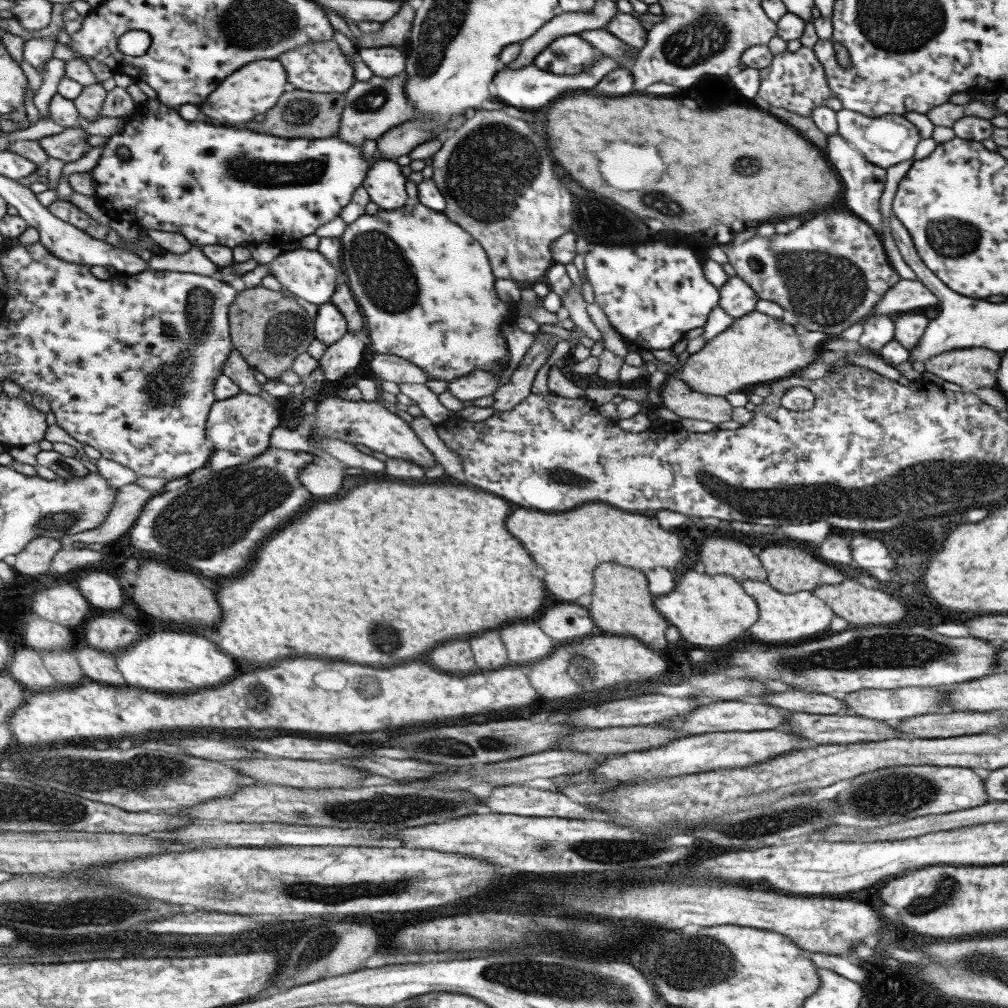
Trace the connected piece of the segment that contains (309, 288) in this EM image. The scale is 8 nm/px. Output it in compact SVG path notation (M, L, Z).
M301 248L281 252L273 261L263 265L267 266L271 270L270 275L277 278L289 291L318 306L329 303L337 289L338 270L318 250Z

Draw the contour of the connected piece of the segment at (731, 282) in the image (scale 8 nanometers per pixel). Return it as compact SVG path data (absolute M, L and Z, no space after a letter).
M737 275L729 277L725 284L718 288L718 295L718 305L733 319L752 312L758 300L752 288Z

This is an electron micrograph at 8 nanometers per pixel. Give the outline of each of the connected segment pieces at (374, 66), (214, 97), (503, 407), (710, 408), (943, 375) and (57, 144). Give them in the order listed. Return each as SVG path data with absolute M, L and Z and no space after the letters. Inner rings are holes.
M392 46L359 49L360 59L373 74L389 78L405 70L405 49Z
M279 59L256 60L228 76L223 81L223 86L219 86L205 102L198 106L200 116L223 124L229 124L229 120L231 124L243 124L253 120L257 114L266 115L271 108L277 106L279 98L289 89L289 75Z
M539 338L533 340L533 344L523 354L512 372L513 374L509 376L509 380L492 393L494 401L491 407L496 410L495 413L511 410L530 394L529 390L537 370L547 362L547 357L553 352L553 349L551 346L543 346L543 342Z
M677 377L667 380L660 393L662 406L679 419L707 420L718 428L731 426L731 405L725 397L704 395L687 388Z
M987 348L956 349L943 352L924 360L924 370L932 375L961 387L967 392L982 388L995 388L996 370L1000 363L1000 356Z
M66 127L61 134L47 136L38 141L49 156L66 163L81 160L85 152L91 150L91 144L87 142L88 136L81 127Z

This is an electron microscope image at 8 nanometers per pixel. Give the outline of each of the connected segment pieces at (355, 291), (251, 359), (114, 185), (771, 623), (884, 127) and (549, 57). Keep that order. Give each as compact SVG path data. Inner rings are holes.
M421 203L405 204L393 210L379 209L375 214L359 214L344 228L342 235L338 238L340 242L340 260L341 273L344 281L350 288L354 300L360 308L360 313L364 318L368 332L371 347L375 353L391 354L393 356L404 358L422 368L427 374L428 380L442 380L445 382L453 381L455 378L469 374L473 370L481 371L503 371L507 366L504 360L509 359L507 345L499 326L501 324L510 324L516 319L515 307L498 299L496 292L493 292L493 278L489 272L487 256L481 250L481 246L471 240L468 232L461 230L457 224L453 224L442 212L437 212L423 206Z
M265 286L243 290L230 308L230 332L234 349L256 370L265 374L270 380L279 379L283 372L293 368L295 359L308 352L309 346L316 340L316 318L311 318L309 312L281 291L269 290Z
M156 99L156 100L147 100L147 101L146 101L146 102L145 102L145 103L143 103L143 104L142 104L142 105L141 105L141 106L137 106L137 108L136 108L136 109L135 109L135 110L134 110L134 111L133 111L133 112L132 112L132 113L131 113L131 114L130 114L130 116L128 116L128 118L129 118L129 119L131 119L131 120L129 120L129 121L127 121L127 124L126 124L126 125L125 125L125 128L124 128L124 129L123 129L123 130L122 130L122 131L121 131L121 132L120 132L120 133L119 133L119 134L116 134L116 135L113 135L113 136L112 136L112 137L110 137L110 138L108 138L108 139L107 139L107 143L106 143L106 144L105 144L105 145L104 145L104 149L103 149L103 151L102 151L102 153L101 153L101 155L100 155L100 157L99 157L99 159L98 159L98 161L97 161L97 165L95 165L95 167L93 167L93 169L91 169L91 171L93 171L93 172L94 172L94 183L95 183L95 184L96 184L96 194L94 194L94 196L95 196L95 198L96 198L96 200L97 200L97 202L98 202L98 203L99 203L99 204L100 204L100 205L101 205L101 206L102 206L102 207L103 207L103 208L106 208L106 209L107 209L107 210L108 210L108 212L109 212L109 213L110 213L110 217L113 217L113 218L117 218L117 219L119 219L119 220L126 220L126 221L128 221L128 222L129 222L129 223L131 223L131 224L133 224L133 226L141 226L141 227L144 227L144 228L146 228L146 229L153 229L153 230L163 230L163 231L165 231L165 232L178 232L178 233L181 233L181 234L182 234L182 235L183 235L183 236L185 236L185 238L187 238L187 240L189 240L189 242L191 242L191 244L192 244L192 245L195 245L195 246L197 246L197 247L199 247L199 248L201 248L201 247L202 247L202 246L207 246L207 244L220 244L220 245L223 245L223 246L228 246L228 247L231 247L231 248L235 248L235 246L251 246L251 245L253 245L253 244L254 244L254 245L255 245L255 244L259 244L259 243L261 243L261 242L267 242L267 244L270 244L270 245L271 245L271 246L277 246L277 247L280 247L280 246L281 246L281 245L284 245L284 244L288 244L288 243L289 243L289 242L292 242L292 241L294 241L294 240L297 240L297 239L300 239L300 238L303 238L303 236L309 236L309 234L315 234L315 232L317 232L317 230L319 230L319 228L321 228L321 226L323 226L323 225L324 225L324 224L327 224L327 222L329 222L329 220L333 220L333 218L335 218L335 216L337 216L337 214L339 214L339 212L341 212L341 208L343 208L343 206L345 206L345 204L348 204L348 202L350 202L350 198L352 198L352 193L353 193L353 192L354 192L354 190L356 190L356 188L360 188L360 187L361 187L361 186L362 186L362 183L363 183L363 182L365 182L365 178L366 178L366 172L367 172L367 171L368 171L368 170L370 170L370 167L371 167L371 166L372 166L372 164L374 164L374 162L377 162L377 161L378 161L378 160L380 160L380 159L381 159L381 155L378 155L378 154L377 154L377 153L373 153L373 154L372 154L372 155L371 155L371 156L370 156L370 157L369 157L369 158L368 158L368 159L364 159L364 158L363 158L363 157L362 157L362 154L361 154L361 149L360 149L360 147L356 147L356 146L355 146L355 145L352 145L352 144L347 144L347 141L343 141L343 140L341 140L341 139L340 139L340 138L339 138L339 137L338 137L338 136L335 136L335 137L327 137L327 138L322 138L322 139L307 139L307 138L295 138L295 137L279 137L279 136L273 136L273 135L271 135L271 134L269 134L269 133L267 133L267 134L263 134L263 133L261 133L261 132L253 132L253 130L237 130L237 128L225 128L225 126L213 126L213 124L205 124L205 122L197 122L197 120L201 120L201 119L200 119L200 118L199 118L199 119L196 119L196 120L195 120L195 121L192 121L192 122L189 122L189 120L185 120L185 118L183 118L183 116L181 116L181 114L179 114L179 112L178 112L178 109L177 109L177 108L174 108L174 107L170 107L170 106L167 106L167 105L166 105L166 104L163 104L163 103L162 103L162 102L161 102L161 101L159 101L159 100L158 100L158 99Z
M744 580L740 585L758 606L758 617L748 630L748 634L756 642L767 645L798 644L818 638L817 634L829 627L833 613L812 591L782 593L769 586L766 581L758 580Z
M843 107L836 113L836 132L855 150L859 151L868 163L884 169L909 160L913 156L917 142L922 139L915 126L905 120L903 116L869 117L863 116L859 112L846 110Z
M575 32L552 40L533 60L539 70L553 74L579 74L601 55L596 48L579 38Z

